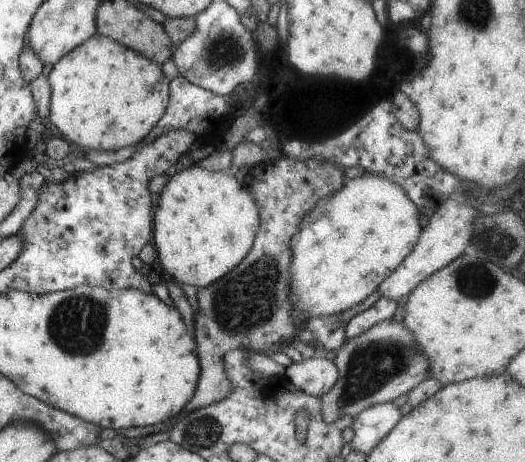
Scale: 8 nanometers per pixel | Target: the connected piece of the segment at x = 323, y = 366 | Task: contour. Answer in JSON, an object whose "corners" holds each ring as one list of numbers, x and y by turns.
{"corners":[[313,355,286,366,284,376,301,392,320,397,336,383,338,370,334,362,326,359,324,355]]}

